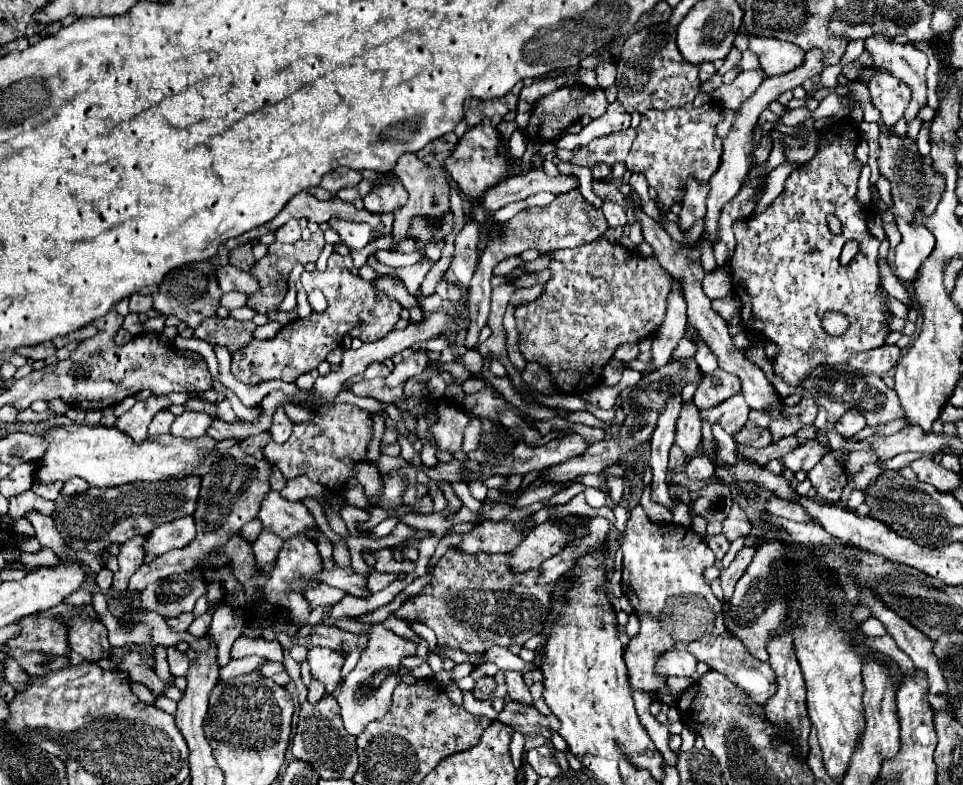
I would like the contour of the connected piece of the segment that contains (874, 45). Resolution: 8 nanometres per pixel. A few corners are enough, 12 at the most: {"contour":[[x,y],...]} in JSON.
{"contour":[[868,37],[874,61],[884,61],[910,87],[904,117],[928,101],[928,55],[910,43]]}

